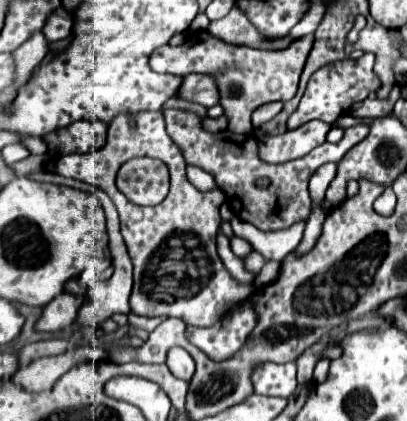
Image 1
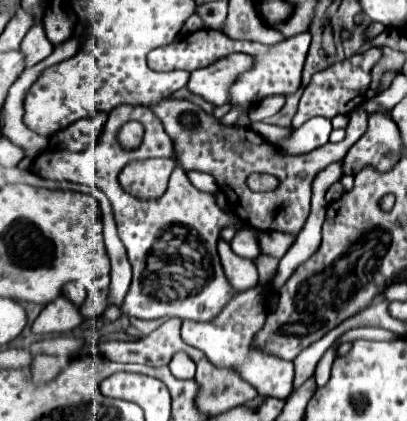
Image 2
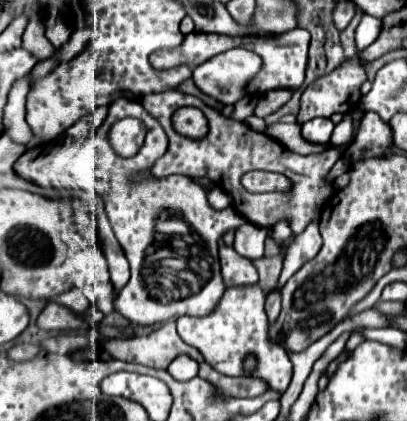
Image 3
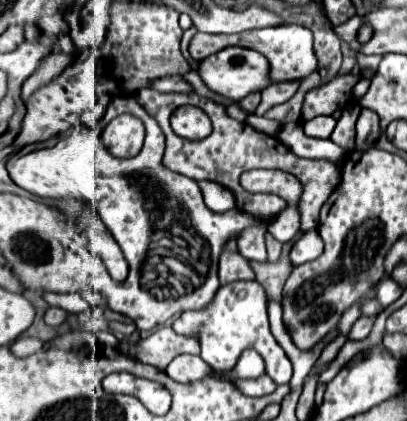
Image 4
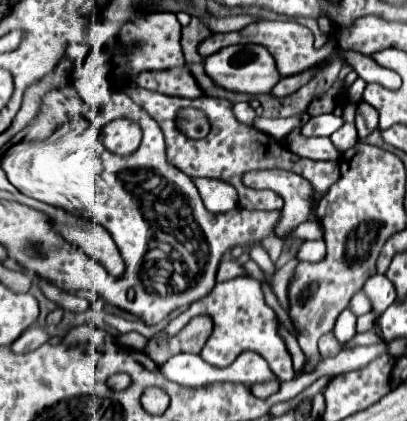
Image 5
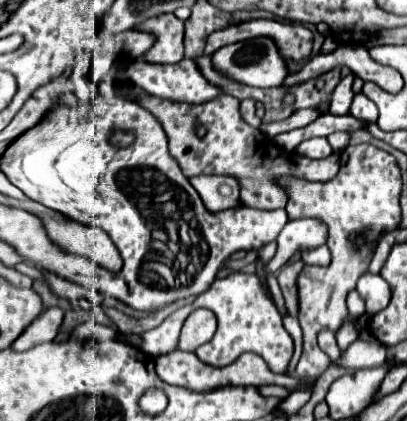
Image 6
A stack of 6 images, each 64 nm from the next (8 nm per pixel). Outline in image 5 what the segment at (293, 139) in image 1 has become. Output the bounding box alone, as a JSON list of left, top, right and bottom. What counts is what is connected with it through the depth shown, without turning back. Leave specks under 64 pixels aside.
[302,114,344,136]

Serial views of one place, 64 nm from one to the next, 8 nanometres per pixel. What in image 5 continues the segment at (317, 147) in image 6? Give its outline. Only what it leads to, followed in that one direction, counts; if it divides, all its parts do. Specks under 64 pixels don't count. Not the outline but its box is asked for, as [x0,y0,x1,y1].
[286,132,340,160]

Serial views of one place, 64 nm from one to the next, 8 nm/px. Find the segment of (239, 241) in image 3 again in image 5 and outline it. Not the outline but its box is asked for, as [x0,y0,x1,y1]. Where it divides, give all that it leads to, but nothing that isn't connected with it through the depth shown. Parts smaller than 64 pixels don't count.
[250,244,276,276]

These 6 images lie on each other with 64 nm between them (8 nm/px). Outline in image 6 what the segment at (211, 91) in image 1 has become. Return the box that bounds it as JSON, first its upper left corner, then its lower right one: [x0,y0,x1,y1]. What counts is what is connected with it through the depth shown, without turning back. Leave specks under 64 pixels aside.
[212,36,288,88]

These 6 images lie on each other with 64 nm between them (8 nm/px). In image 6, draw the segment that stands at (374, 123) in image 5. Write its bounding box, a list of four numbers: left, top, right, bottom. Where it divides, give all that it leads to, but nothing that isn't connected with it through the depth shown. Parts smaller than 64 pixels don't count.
[350,92,376,122]

